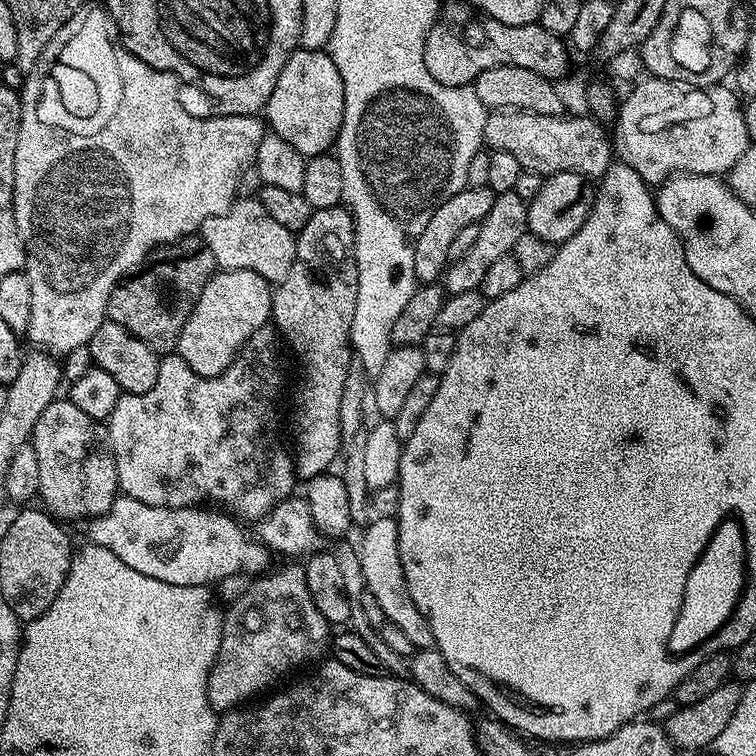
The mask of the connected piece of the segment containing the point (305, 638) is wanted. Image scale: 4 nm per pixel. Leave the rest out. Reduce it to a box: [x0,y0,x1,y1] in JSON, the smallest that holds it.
[208,562,329,713]

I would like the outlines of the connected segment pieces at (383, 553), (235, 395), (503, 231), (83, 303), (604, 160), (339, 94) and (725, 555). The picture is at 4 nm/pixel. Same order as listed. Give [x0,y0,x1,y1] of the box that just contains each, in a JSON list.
[[358,516,434,649],[106,323,298,522],[442,192,528,296],[14,7,266,354],[484,110,614,178],[263,47,344,158],[668,518,747,655]]

